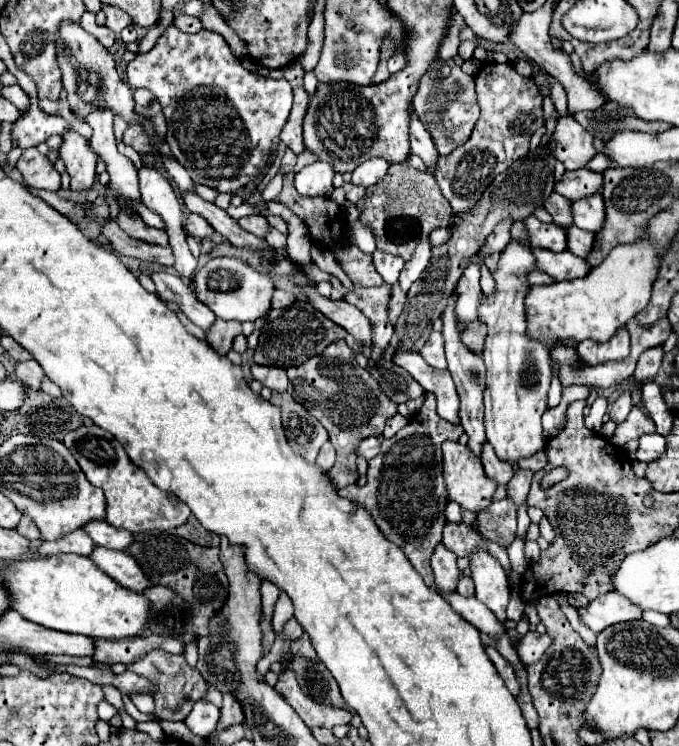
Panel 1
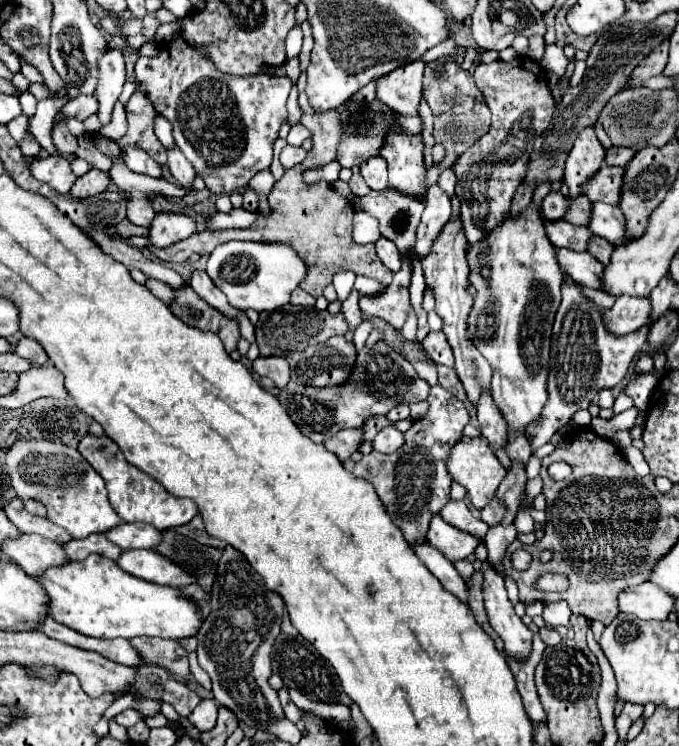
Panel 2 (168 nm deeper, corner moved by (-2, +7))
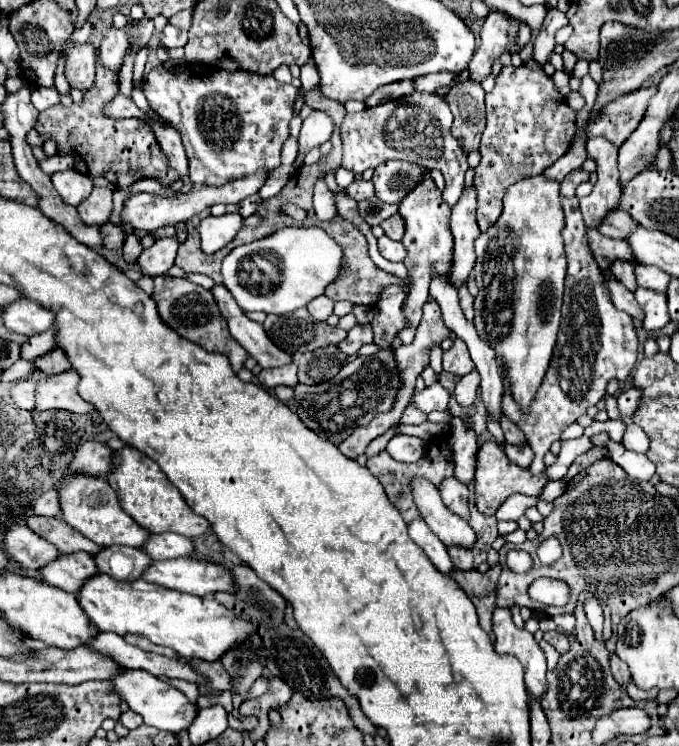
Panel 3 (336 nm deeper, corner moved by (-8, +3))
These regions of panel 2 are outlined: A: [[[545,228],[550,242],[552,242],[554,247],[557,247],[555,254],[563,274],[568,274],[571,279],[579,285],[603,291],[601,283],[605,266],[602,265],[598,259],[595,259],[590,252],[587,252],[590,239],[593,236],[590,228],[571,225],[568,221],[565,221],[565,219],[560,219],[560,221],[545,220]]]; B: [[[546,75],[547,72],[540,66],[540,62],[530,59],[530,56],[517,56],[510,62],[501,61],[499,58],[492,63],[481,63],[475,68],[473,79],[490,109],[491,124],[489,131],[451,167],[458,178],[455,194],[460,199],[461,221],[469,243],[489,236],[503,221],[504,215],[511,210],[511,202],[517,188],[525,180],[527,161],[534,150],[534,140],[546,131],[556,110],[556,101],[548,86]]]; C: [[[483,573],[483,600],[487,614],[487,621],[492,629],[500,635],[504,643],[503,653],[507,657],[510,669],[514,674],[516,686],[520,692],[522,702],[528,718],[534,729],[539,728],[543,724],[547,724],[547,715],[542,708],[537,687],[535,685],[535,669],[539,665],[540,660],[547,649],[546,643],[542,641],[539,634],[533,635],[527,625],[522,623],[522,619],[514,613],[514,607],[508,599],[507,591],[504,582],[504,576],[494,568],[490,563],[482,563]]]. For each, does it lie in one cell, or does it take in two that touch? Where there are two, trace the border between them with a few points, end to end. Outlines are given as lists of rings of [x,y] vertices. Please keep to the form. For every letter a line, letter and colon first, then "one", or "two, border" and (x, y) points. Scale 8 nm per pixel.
A: two, border (557, 248), (565, 247), (586, 252)
B: one
C: two, border (533, 635), (532, 648), (526, 660), (521, 663), (508, 660)

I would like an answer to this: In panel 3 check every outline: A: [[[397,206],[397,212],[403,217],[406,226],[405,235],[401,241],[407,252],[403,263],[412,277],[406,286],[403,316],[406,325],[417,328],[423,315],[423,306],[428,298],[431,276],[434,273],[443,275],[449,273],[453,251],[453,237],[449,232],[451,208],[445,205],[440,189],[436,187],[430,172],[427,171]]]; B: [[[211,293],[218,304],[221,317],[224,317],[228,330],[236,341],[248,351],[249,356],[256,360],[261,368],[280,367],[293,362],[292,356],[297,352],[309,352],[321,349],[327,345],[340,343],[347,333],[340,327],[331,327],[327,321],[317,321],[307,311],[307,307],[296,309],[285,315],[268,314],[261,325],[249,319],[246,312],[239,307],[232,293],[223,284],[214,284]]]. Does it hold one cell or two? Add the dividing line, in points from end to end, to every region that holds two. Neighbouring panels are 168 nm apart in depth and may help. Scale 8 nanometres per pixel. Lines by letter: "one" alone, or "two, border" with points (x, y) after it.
A: one
B: two, border (263, 324), (262, 327), (265, 335), (277, 347), (291, 356)

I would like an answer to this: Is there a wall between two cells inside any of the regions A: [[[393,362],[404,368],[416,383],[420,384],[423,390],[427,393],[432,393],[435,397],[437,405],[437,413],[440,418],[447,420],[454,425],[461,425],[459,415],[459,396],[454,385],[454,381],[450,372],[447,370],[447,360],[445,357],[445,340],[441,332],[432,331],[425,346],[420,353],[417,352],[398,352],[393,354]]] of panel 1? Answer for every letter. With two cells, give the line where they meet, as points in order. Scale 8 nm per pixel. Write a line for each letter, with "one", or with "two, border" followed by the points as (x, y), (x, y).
A: two, border (419, 353), (433, 367), (446, 369)

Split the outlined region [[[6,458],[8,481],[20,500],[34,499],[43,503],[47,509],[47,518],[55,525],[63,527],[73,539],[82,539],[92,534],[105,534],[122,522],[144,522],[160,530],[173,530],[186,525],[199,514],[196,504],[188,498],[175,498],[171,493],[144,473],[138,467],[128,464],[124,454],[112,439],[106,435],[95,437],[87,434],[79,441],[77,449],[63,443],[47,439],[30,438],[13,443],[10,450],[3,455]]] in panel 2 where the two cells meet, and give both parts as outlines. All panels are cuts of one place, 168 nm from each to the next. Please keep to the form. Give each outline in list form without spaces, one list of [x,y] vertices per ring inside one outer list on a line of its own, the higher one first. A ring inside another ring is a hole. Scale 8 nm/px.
[[[92,434],[85,435],[79,441],[77,450],[104,479],[110,504],[122,522],[144,522],[160,530],[173,530],[175,527],[190,523],[194,520],[194,516],[199,514],[194,501],[188,498],[172,497],[171,493],[167,493],[158,481],[138,467],[128,464],[116,442],[106,435],[101,437],[95,437]]]
[[[30,438],[13,443],[3,455],[6,458],[8,481],[20,500],[34,499],[43,503],[47,518],[63,527],[73,539],[92,534],[105,534],[121,525],[122,519],[114,511],[108,498],[104,479],[89,465],[77,449],[47,439]]]

